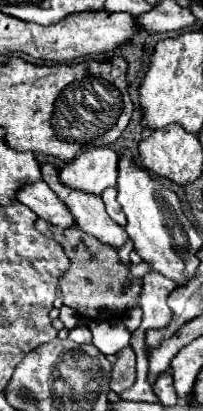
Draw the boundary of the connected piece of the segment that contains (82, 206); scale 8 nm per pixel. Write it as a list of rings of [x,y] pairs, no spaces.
[[[43,164],[41,174],[43,174],[43,180],[53,188],[53,192],[71,208],[71,212],[75,212],[77,226],[83,232],[91,234],[93,238],[97,238],[99,242],[103,242],[115,250],[125,246],[125,242],[129,238],[125,228],[115,224],[109,218],[105,204],[99,196],[87,196],[85,192],[75,192],[71,188],[63,188],[63,184],[59,184],[57,170],[51,164]]]

